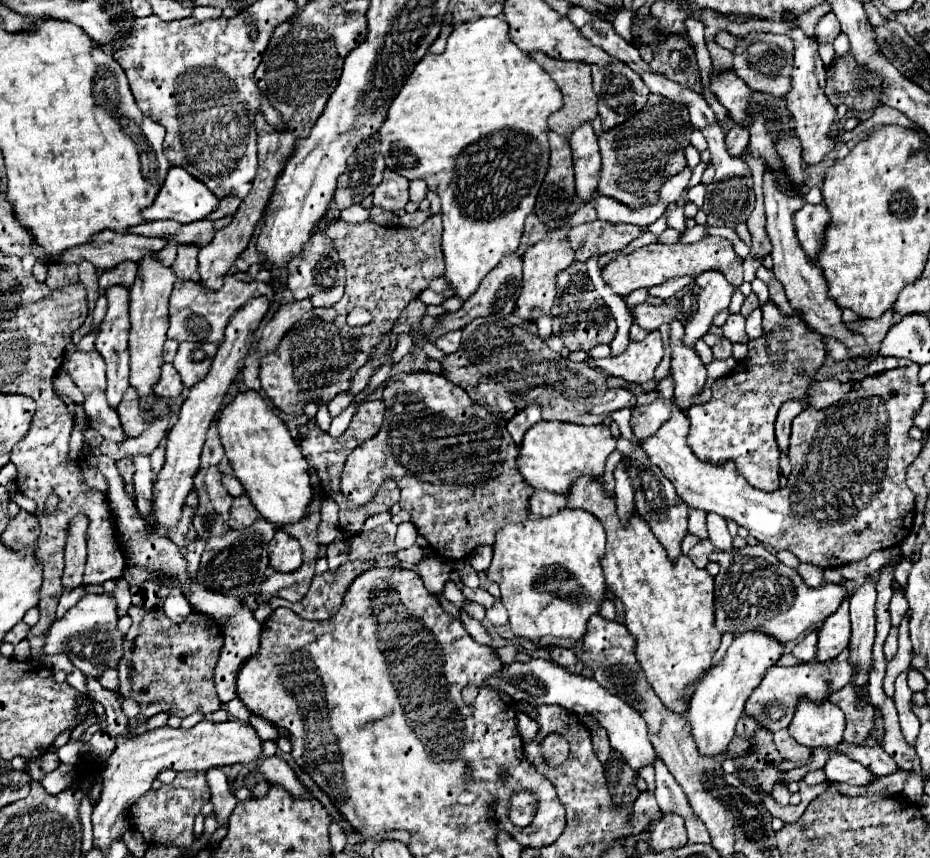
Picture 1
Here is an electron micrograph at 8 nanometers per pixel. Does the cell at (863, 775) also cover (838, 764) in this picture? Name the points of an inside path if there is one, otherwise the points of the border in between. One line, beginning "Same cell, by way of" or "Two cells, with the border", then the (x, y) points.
Same cell, by way of (851, 767)

